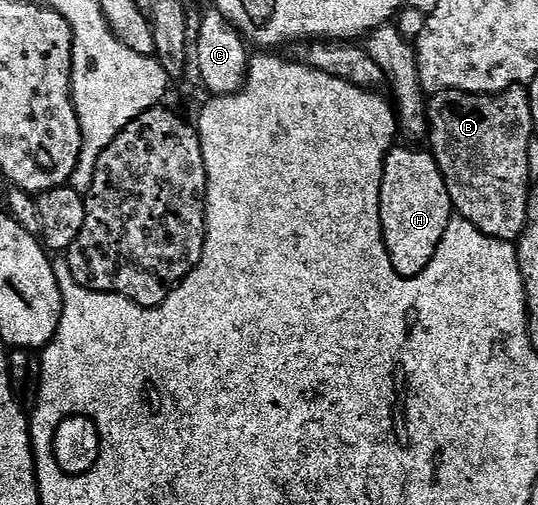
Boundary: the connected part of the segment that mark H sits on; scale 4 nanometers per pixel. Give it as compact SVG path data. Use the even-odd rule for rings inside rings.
M404 146L389 149L383 159L379 210L386 251L393 269L403 278L415 278L441 247L445 228L455 212L435 157L428 150Z

